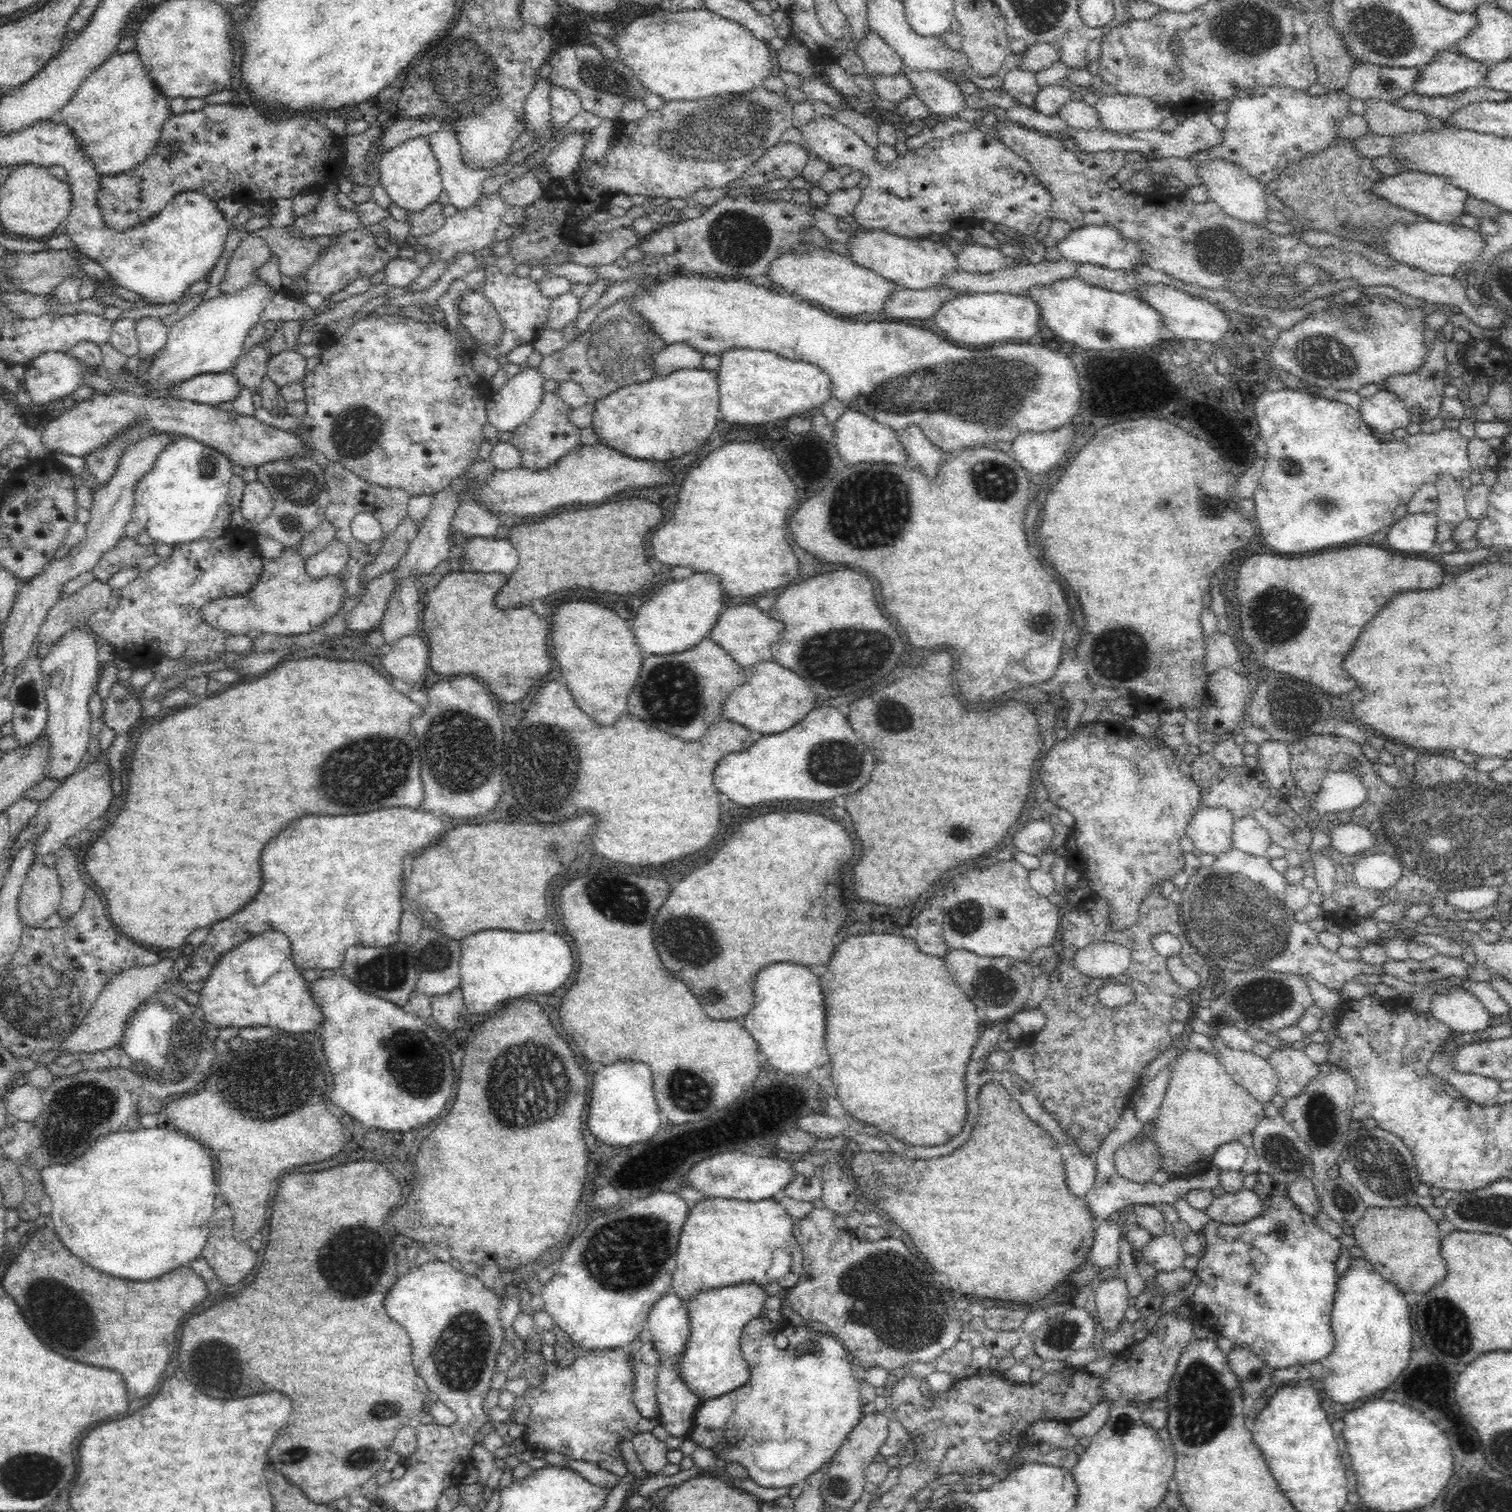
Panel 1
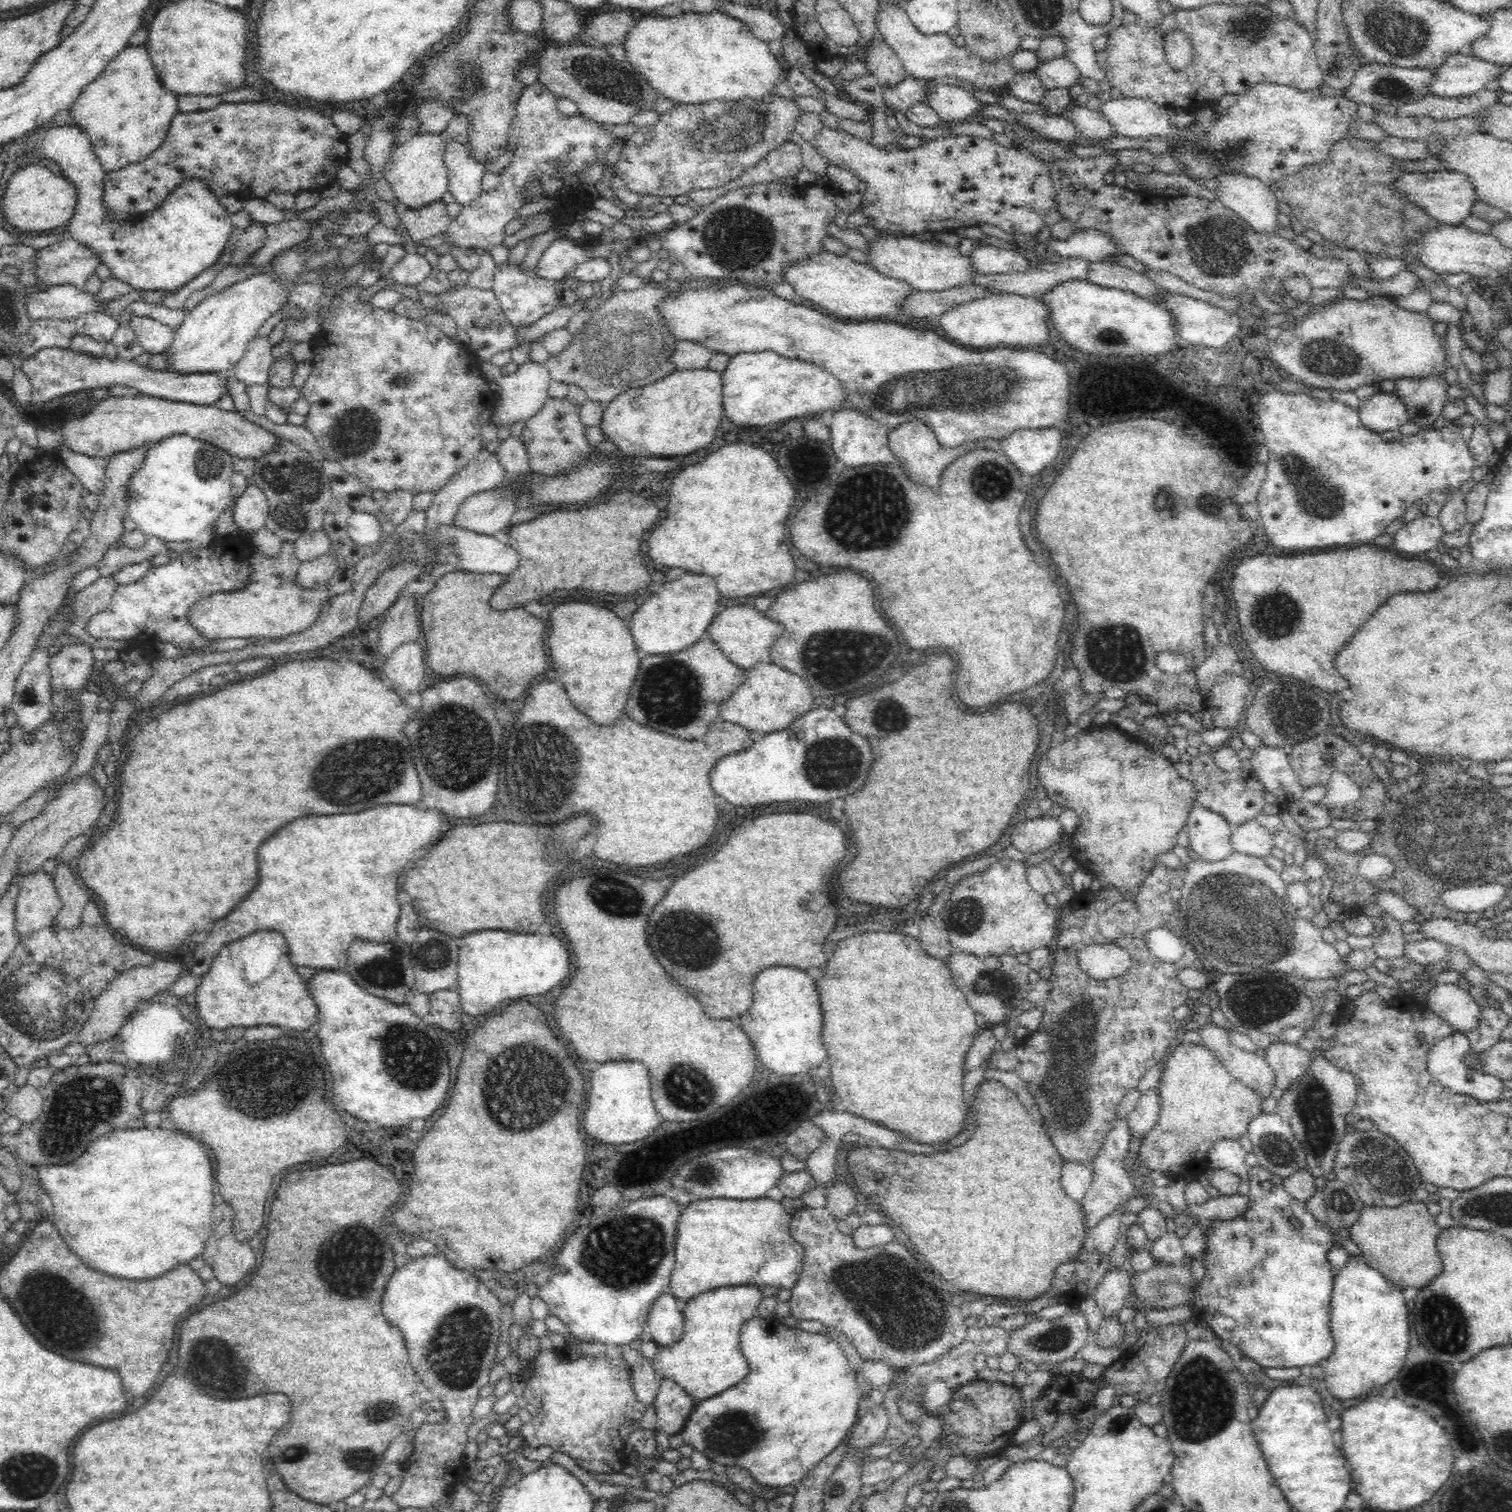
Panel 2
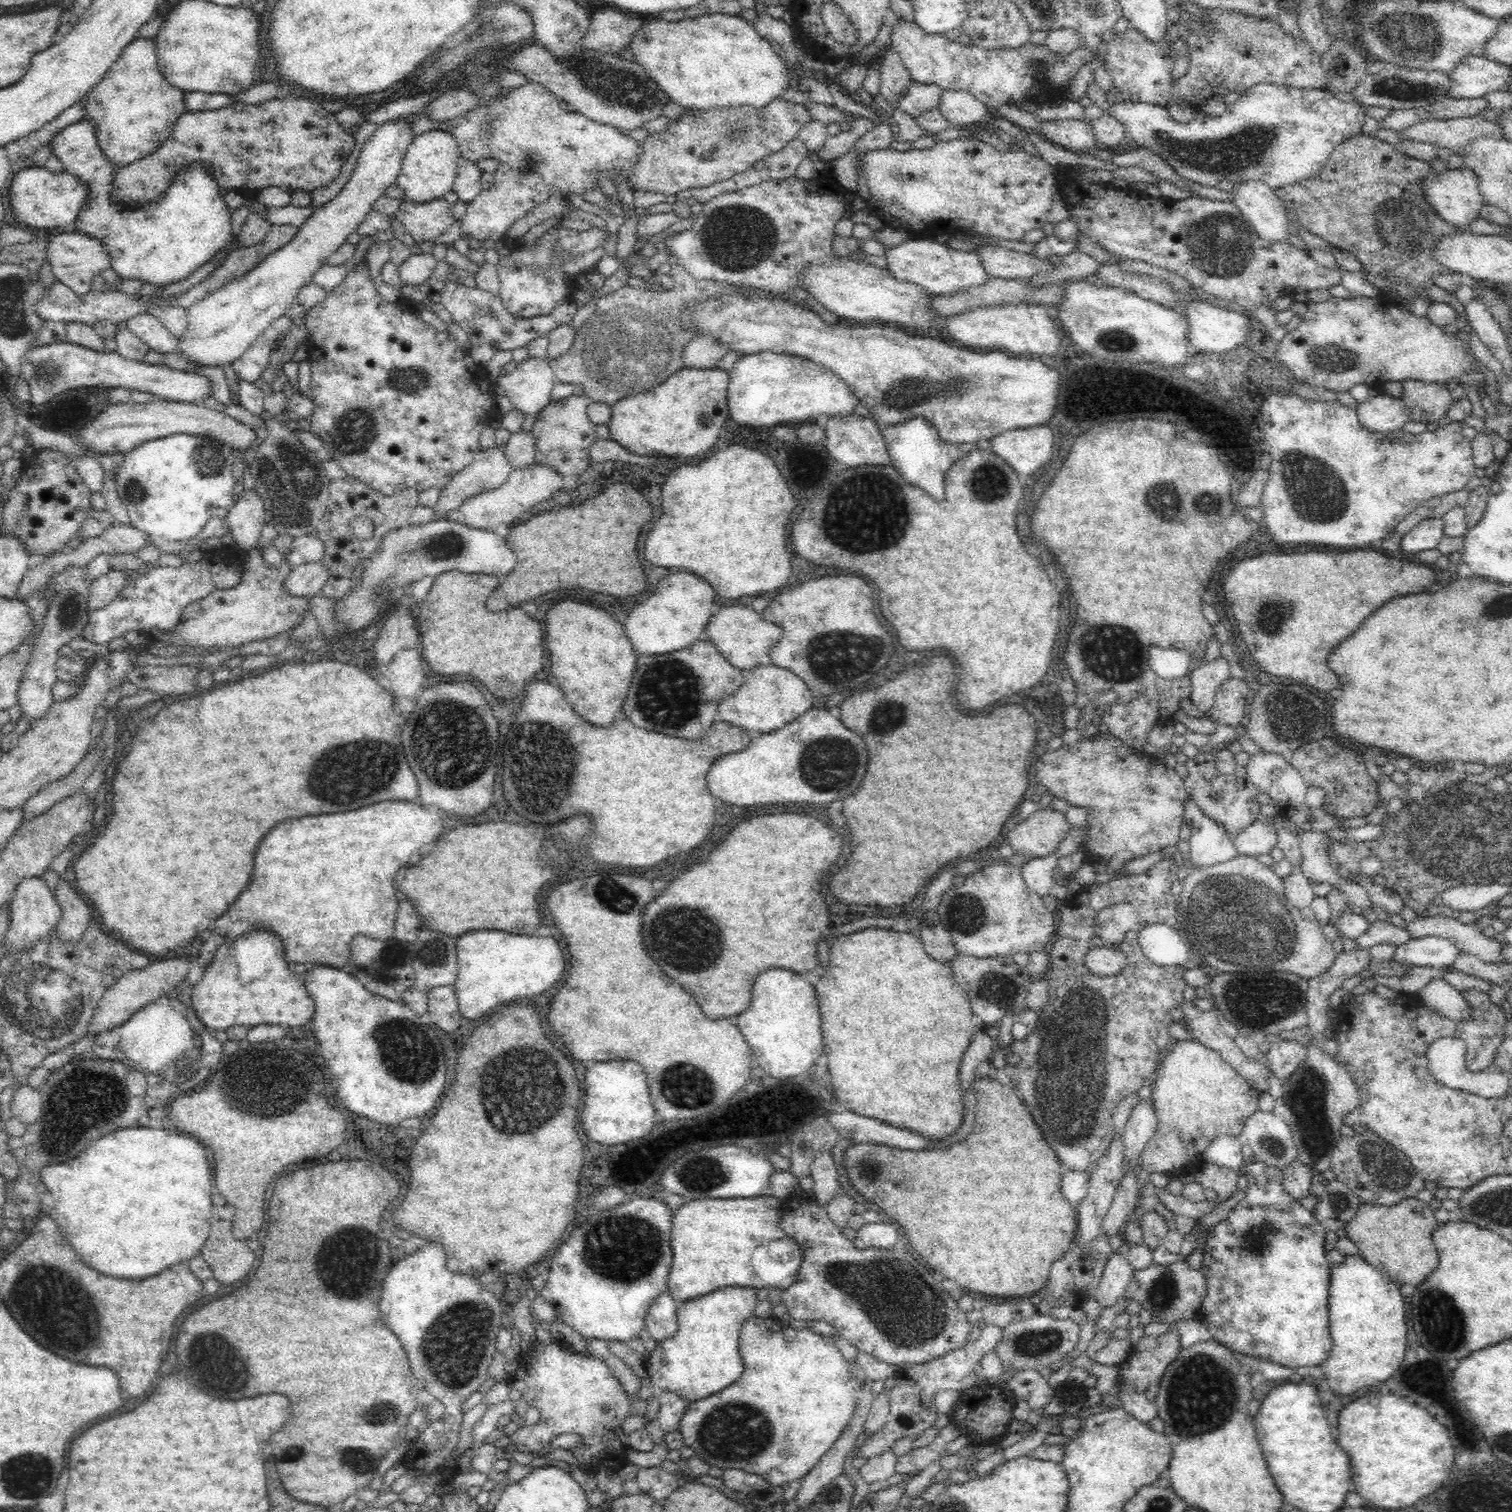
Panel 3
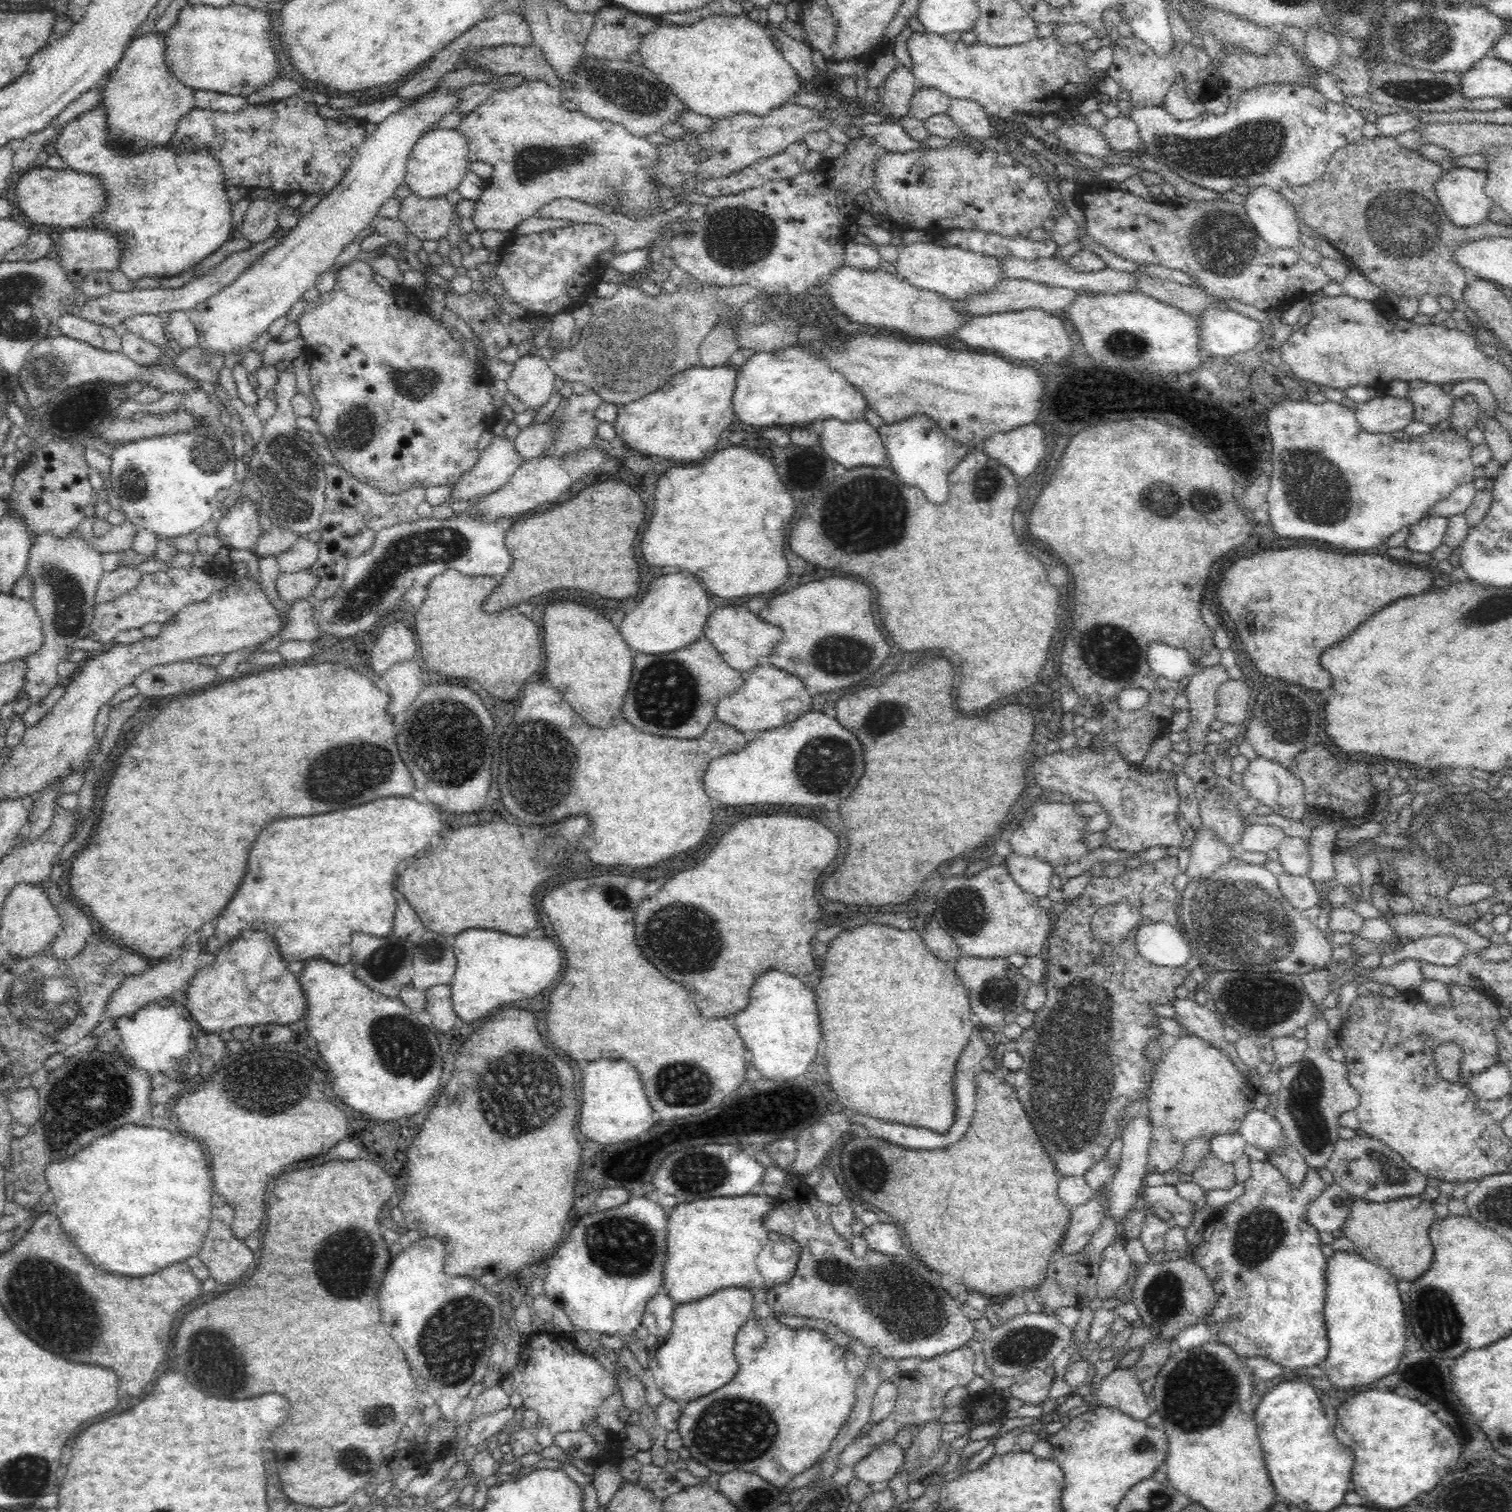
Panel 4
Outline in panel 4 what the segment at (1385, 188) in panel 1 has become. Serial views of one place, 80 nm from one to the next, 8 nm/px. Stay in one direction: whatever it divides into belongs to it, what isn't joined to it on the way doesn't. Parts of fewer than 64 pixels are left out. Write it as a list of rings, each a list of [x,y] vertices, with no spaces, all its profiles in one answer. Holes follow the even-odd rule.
[[[1452,167],[1434,185],[1436,194],[1441,200],[1446,217],[1455,226],[1468,228],[1490,220],[1490,211],[1493,200],[1485,193],[1487,172],[1467,167]]]

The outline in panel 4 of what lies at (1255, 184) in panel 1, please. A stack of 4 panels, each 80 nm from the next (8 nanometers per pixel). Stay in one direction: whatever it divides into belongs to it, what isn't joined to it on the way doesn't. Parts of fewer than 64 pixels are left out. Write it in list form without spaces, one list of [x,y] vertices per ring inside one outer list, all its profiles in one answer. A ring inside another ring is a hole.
[[[1267,186],[1250,187],[1245,195],[1244,208],[1258,234],[1275,249],[1298,252],[1302,233],[1298,215],[1289,200]]]

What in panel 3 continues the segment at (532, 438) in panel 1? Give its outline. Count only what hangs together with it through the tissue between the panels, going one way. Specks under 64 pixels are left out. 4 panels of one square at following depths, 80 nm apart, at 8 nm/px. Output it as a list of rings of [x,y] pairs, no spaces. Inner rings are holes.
[[[576,393],[569,395],[561,400],[551,401],[540,411],[540,418],[536,420],[531,433],[538,439],[538,447],[535,456],[535,462],[547,464],[550,468],[557,470],[564,477],[564,487],[573,485],[579,475],[582,474],[590,465],[589,448],[599,438],[596,432],[596,425],[588,419],[588,405],[592,404],[592,400],[586,393],[578,396]]]

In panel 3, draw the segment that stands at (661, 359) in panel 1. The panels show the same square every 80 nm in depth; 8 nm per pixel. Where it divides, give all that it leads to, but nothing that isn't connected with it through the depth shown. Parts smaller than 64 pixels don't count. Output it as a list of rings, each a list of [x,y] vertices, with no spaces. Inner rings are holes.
[[[698,334],[686,346],[683,361],[686,368],[711,369],[730,352],[727,344],[722,344],[709,334]]]

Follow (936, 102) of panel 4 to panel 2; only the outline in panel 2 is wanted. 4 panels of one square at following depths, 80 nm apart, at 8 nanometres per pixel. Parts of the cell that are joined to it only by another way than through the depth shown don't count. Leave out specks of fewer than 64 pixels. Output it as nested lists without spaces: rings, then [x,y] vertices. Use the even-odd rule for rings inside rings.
[[[908,75],[896,88],[883,88],[883,99],[885,100],[885,104],[894,108],[896,111],[905,113],[915,104],[926,105],[926,95],[928,95],[928,92],[934,86],[936,84],[933,84],[933,82],[928,85],[928,82],[917,80]]]

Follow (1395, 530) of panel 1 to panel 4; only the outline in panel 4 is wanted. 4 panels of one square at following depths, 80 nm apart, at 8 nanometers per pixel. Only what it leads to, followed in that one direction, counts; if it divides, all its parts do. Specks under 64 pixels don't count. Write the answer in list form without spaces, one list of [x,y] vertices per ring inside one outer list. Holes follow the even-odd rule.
[[[1428,515],[1409,528],[1405,546],[1413,552],[1430,553],[1443,543],[1448,519],[1444,516]]]

